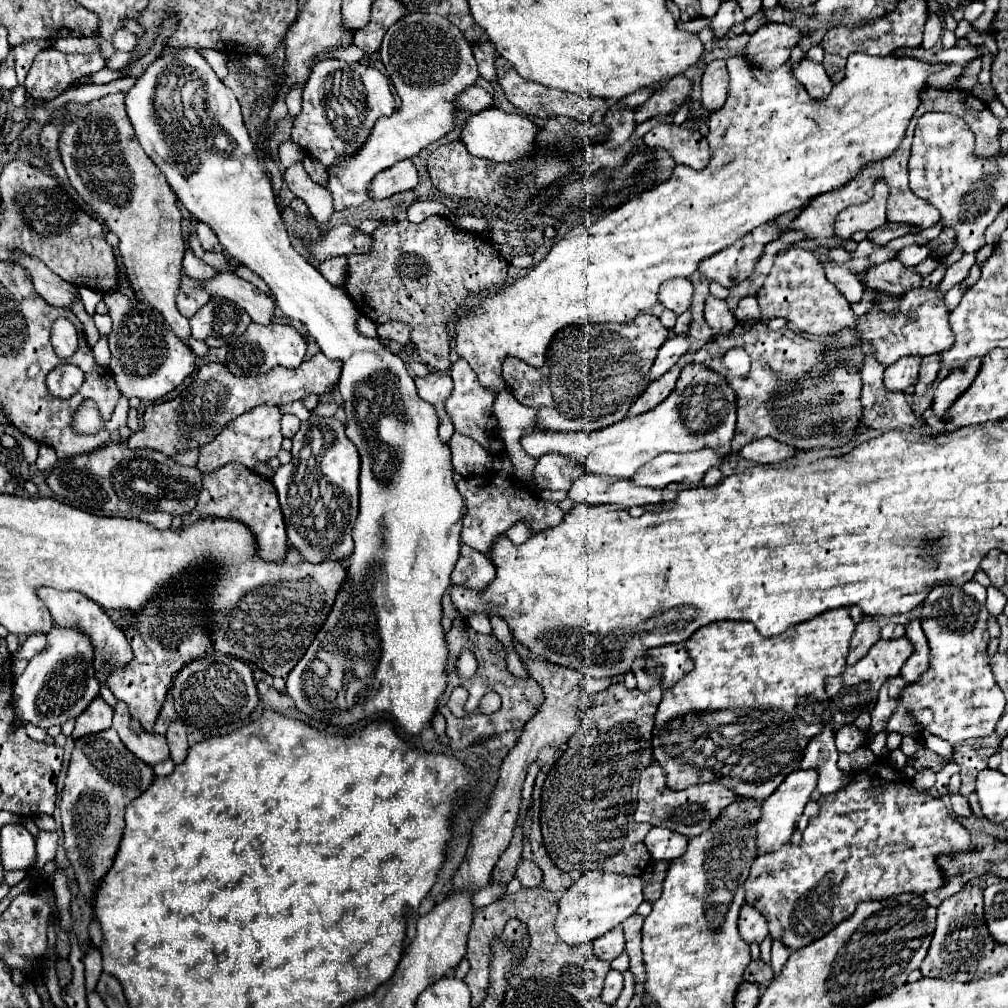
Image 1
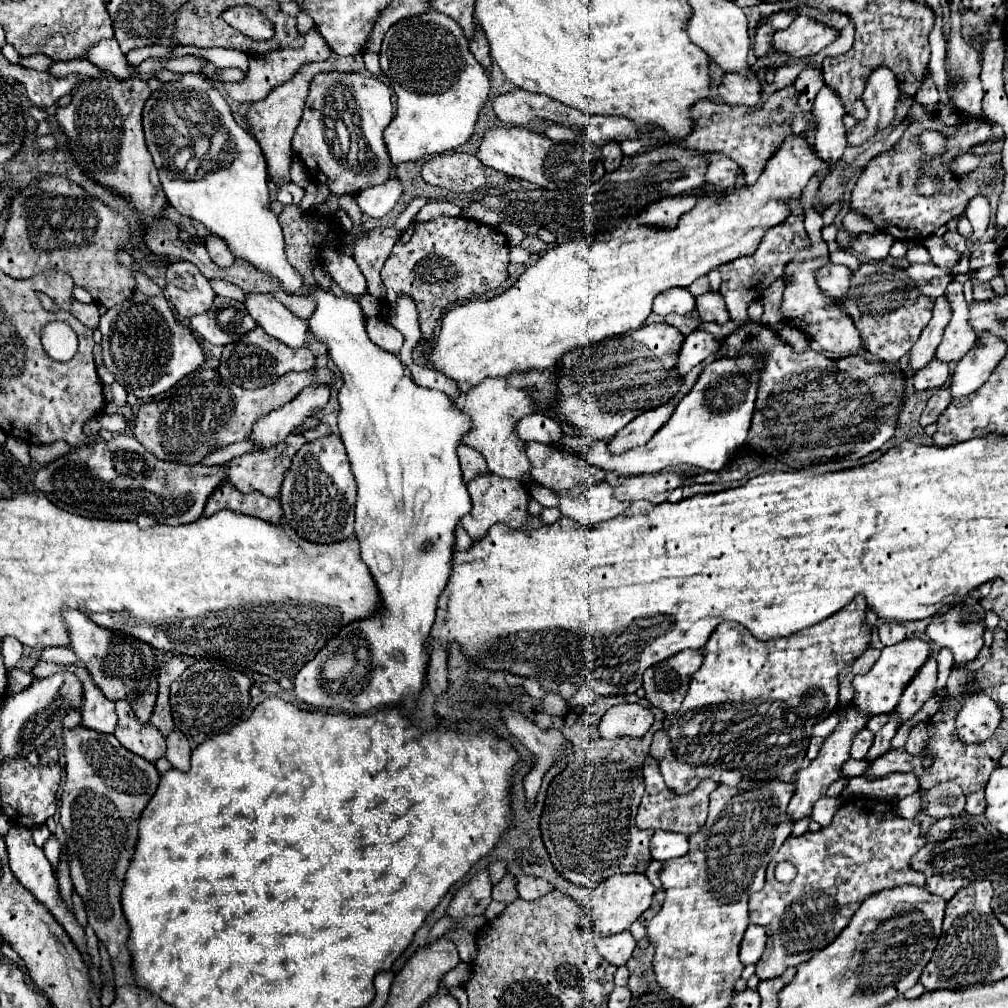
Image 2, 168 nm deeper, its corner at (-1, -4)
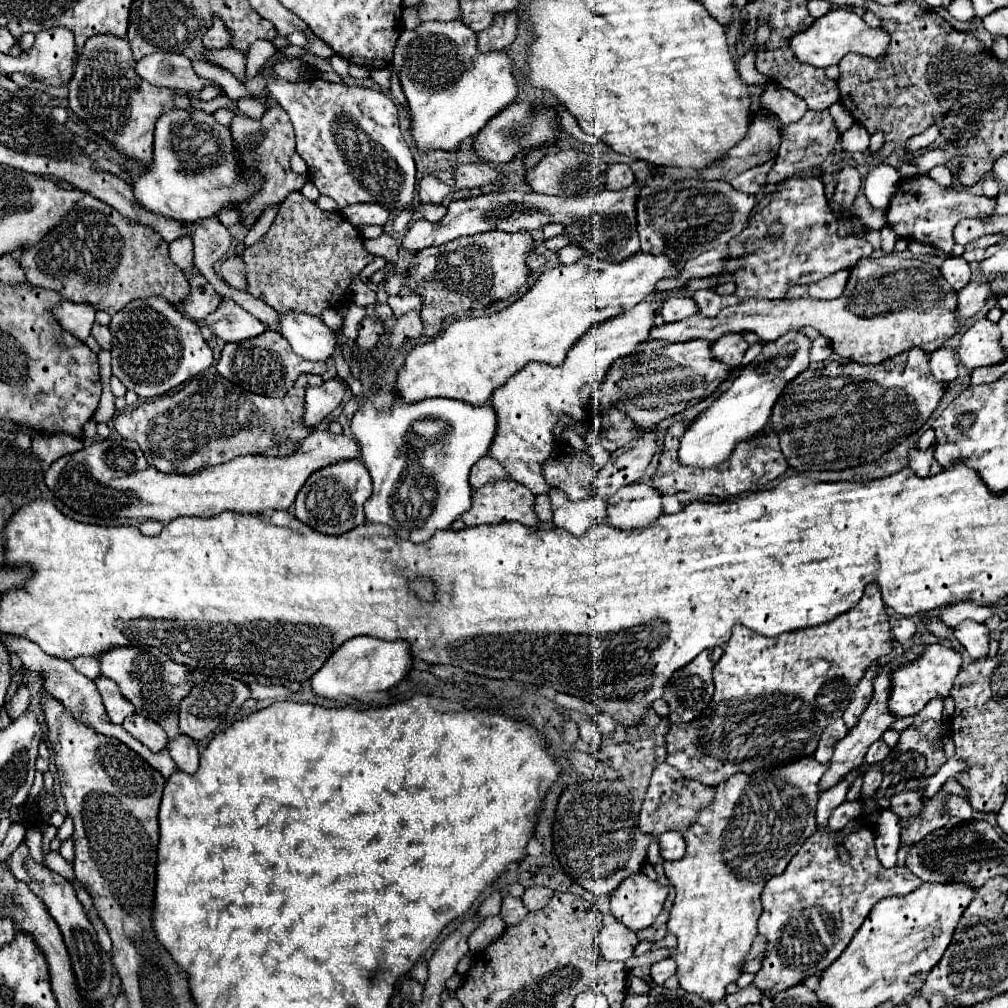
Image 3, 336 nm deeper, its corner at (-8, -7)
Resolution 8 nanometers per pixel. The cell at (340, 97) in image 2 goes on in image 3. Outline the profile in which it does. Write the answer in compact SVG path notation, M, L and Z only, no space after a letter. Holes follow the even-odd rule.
M262 71L270 97L284 107L296 131L296 151L308 165L308 177L322 195L332 197L340 211L354 203L382 203L388 209L408 207L414 197L416 167L412 153L402 139L398 123L398 105L380 89L362 85L330 83L324 79L290 83Z

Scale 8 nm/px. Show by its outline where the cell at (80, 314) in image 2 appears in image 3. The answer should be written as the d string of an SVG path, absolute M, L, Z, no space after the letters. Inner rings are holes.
M94 323L92 327L92 337L100 343L102 349L110 351L110 345L112 345L112 337L110 337L110 329L106 325L100 325L100 323Z

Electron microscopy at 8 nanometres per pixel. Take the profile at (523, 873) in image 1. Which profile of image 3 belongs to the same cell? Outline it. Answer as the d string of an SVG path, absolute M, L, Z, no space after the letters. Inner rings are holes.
M528 887L522 895L522 901L528 907L528 911L538 911L548 905L552 895L554 895L554 891L548 887Z

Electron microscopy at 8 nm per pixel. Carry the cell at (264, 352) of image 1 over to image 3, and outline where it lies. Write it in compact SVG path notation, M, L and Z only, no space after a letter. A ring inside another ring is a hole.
M266 329L258 337L250 337L250 339L240 341L240 343L226 343L216 369L222 377L244 387L246 391L266 395L266 397L282 397L294 385L298 375L302 375L302 373L316 373L316 375L326 373L326 363L324 361L306 361L306 359L298 357L292 351L290 343L280 333Z

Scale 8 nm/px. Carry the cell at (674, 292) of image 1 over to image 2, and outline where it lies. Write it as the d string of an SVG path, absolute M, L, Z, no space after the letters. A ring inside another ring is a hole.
M671 288L661 292L653 302L653 312L667 316L671 312L675 314L689 314L695 308L695 298L687 288Z

